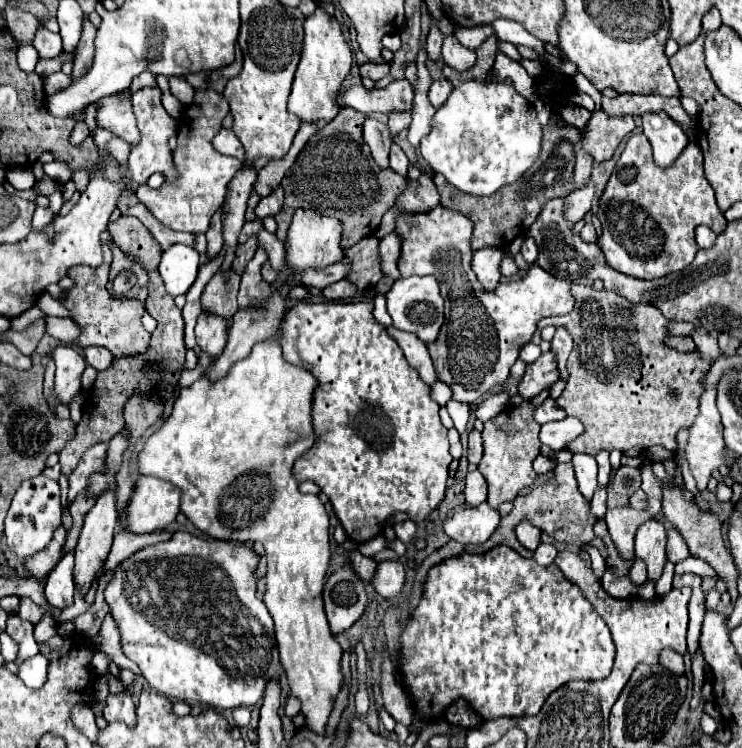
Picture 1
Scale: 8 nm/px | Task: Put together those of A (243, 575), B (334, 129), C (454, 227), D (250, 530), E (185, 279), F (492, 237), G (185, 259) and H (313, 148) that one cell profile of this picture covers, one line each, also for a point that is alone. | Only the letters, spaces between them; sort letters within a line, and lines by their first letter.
A
B H
C
D
E G
F

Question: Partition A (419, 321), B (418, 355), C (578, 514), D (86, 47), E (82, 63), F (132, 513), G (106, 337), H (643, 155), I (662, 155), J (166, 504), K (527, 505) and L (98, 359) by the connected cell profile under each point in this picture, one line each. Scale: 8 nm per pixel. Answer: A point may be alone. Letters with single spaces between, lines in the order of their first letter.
A
B
C K
D E
F J
G
H
I
L

